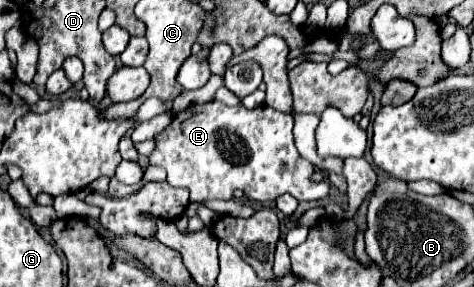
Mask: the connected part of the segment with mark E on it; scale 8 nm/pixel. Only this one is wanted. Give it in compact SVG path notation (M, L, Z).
M221 101L189 105L185 111L175 113L171 123L155 135L155 151L149 155L149 161L151 165L167 169L169 185L189 189L193 203L209 199L231 199L233 191L237 189L241 189L247 199L255 201L275 201L285 193L293 195L297 201L311 201L323 199L329 191L325 181L311 181L315 167L307 159L303 159L295 147L291 113L281 113L267 105L255 109L245 109L243 105L227 107Z

